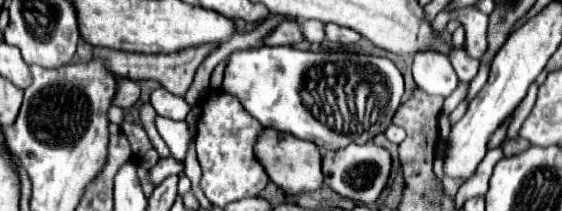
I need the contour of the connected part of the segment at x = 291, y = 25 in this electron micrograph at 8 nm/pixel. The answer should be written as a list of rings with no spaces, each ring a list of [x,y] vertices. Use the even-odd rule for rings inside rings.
[[[283,20],[279,26],[275,26],[275,30],[271,34],[267,34],[263,38],[263,44],[267,46],[291,46],[293,42],[301,42],[303,34],[299,30],[299,24],[295,20]]]

